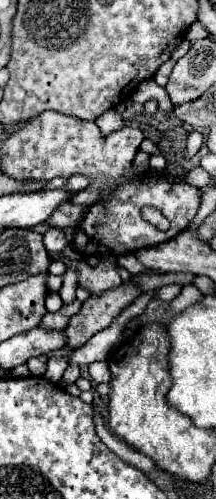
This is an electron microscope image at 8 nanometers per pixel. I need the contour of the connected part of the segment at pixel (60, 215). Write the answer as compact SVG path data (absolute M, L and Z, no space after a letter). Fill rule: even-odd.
M62 203L58 209L48 217L48 225L58 225L58 227L74 227L80 217L84 217L86 207L82 205L72 205L72 203Z

